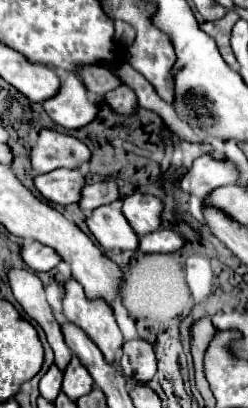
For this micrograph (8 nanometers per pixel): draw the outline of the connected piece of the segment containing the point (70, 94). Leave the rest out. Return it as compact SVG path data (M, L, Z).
M73 73L61 81L61 91L57 91L57 95L43 101L43 109L55 123L67 129L83 127L97 115L97 107L89 101L85 85Z

